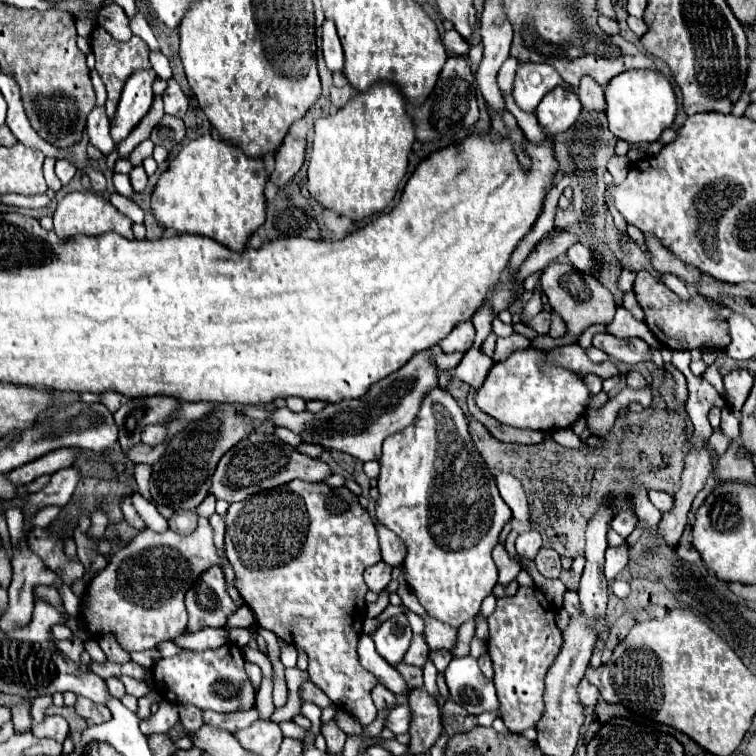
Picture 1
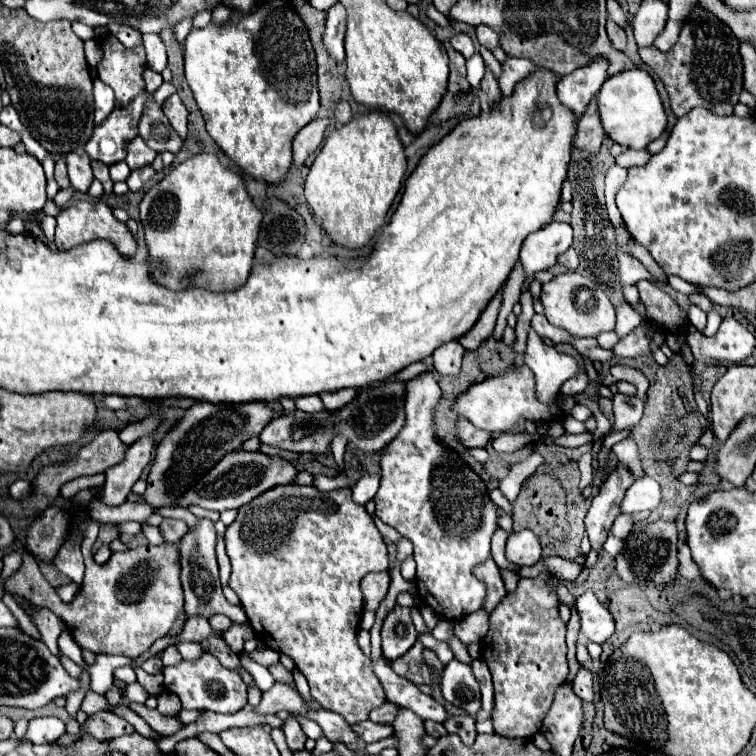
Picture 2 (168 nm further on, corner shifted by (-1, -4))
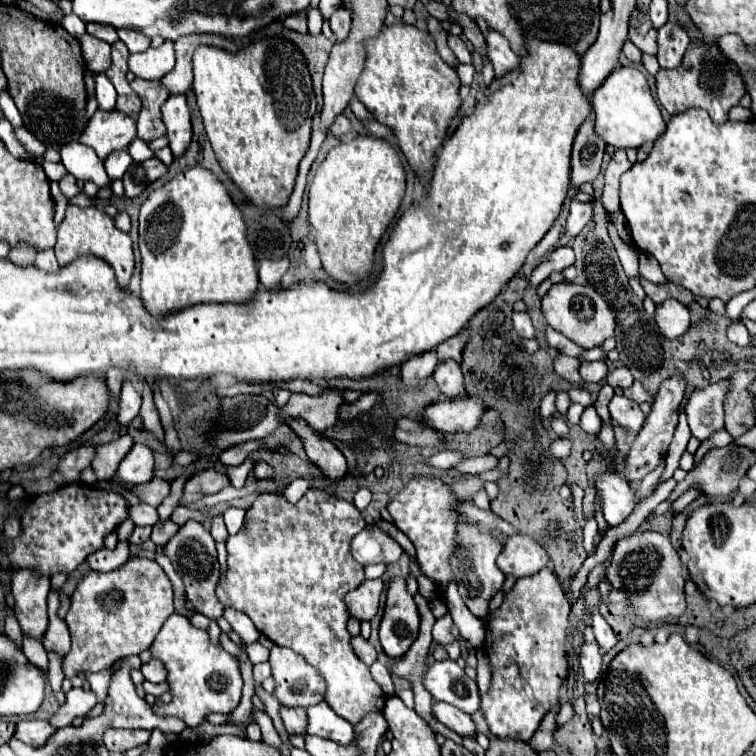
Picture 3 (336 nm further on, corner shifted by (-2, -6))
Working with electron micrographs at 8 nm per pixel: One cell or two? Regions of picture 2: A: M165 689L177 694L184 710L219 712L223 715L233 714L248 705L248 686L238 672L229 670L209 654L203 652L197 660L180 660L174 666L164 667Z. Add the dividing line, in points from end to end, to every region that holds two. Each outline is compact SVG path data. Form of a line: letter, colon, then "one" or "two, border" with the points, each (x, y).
A: one

